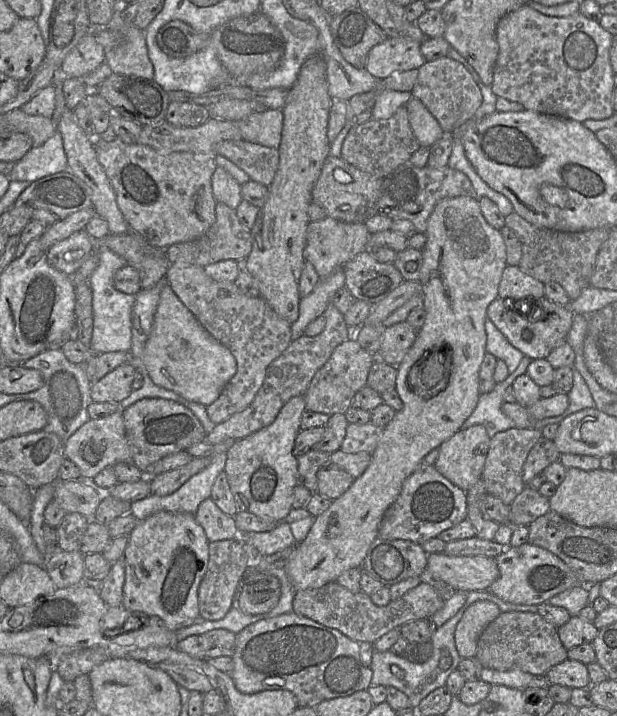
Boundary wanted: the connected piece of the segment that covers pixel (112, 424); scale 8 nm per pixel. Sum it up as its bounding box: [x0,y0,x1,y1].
[64,409,131,481]

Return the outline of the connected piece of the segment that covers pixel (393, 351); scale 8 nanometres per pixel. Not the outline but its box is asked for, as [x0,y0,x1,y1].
[377,321,418,366]

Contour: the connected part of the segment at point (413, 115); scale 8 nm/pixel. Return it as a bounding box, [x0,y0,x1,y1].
[406,97,447,147]

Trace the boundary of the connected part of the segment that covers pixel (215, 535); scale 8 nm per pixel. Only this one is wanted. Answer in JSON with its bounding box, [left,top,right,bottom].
[195,497,239,542]

